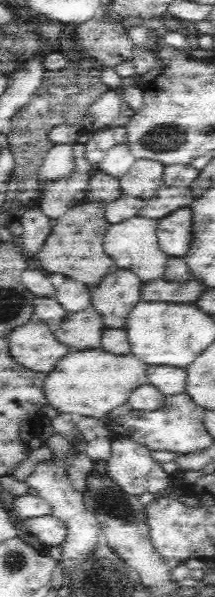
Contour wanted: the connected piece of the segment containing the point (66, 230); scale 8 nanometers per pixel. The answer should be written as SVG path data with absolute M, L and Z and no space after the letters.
M87 202L67 210L53 226L49 238L45 240L43 248L32 257L32 262L41 266L51 274L63 274L66 278L87 284L89 288L97 286L109 272L116 271L118 266L107 254L103 254L103 234L107 232L109 224L104 217L104 203Z

